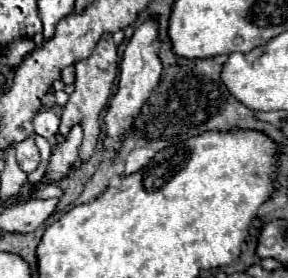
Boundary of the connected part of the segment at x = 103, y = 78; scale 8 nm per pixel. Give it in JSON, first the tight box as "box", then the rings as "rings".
{"box":[56,33,118,163],"rings":[[[104,33],[102,39],[98,41],[94,53],[84,59],[84,61],[78,61],[76,63],[76,81],[74,81],[74,93],[70,95],[64,111],[62,111],[62,123],[60,123],[60,131],[56,135],[56,145],[58,143],[64,143],[66,141],[66,135],[70,133],[70,129],[74,125],[82,125],[84,129],[84,139],[82,139],[82,145],[78,149],[80,153],[80,163],[88,161],[98,145],[98,135],[100,135],[100,113],[102,109],[106,107],[108,99],[112,97],[114,93],[114,79],[118,75],[118,51],[116,51],[116,43],[112,41],[112,35],[110,33]]]}

